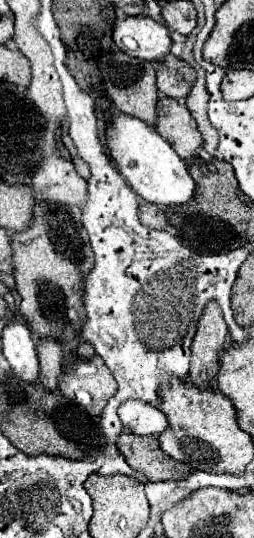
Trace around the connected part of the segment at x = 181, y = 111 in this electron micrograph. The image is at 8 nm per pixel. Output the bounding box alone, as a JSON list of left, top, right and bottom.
[155,96,203,160]

